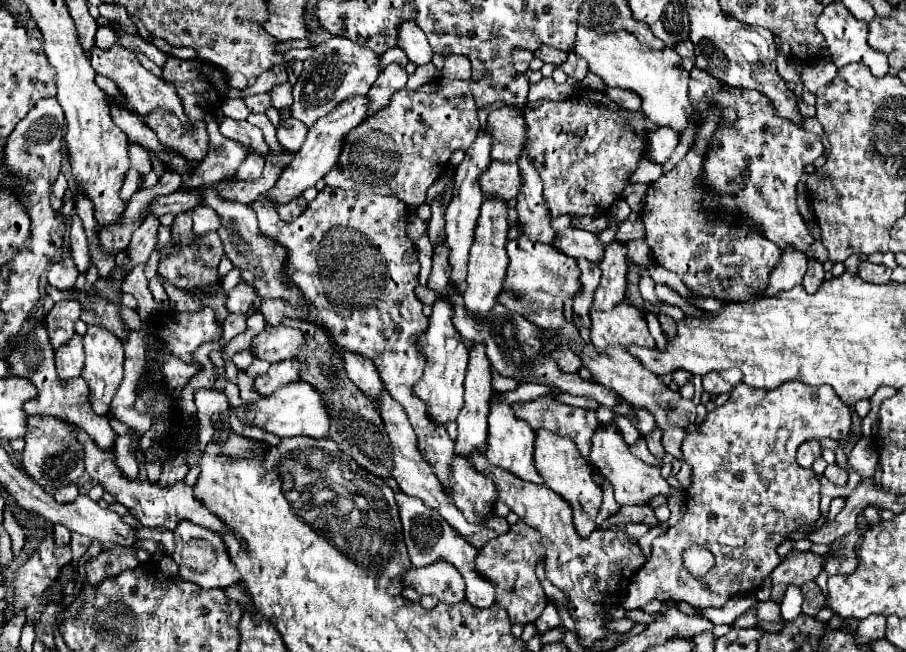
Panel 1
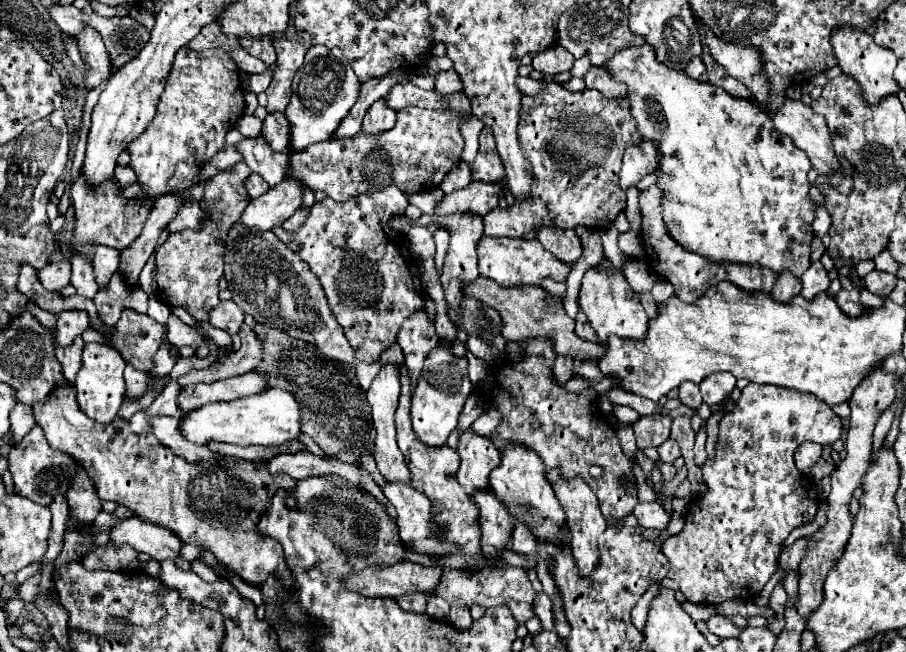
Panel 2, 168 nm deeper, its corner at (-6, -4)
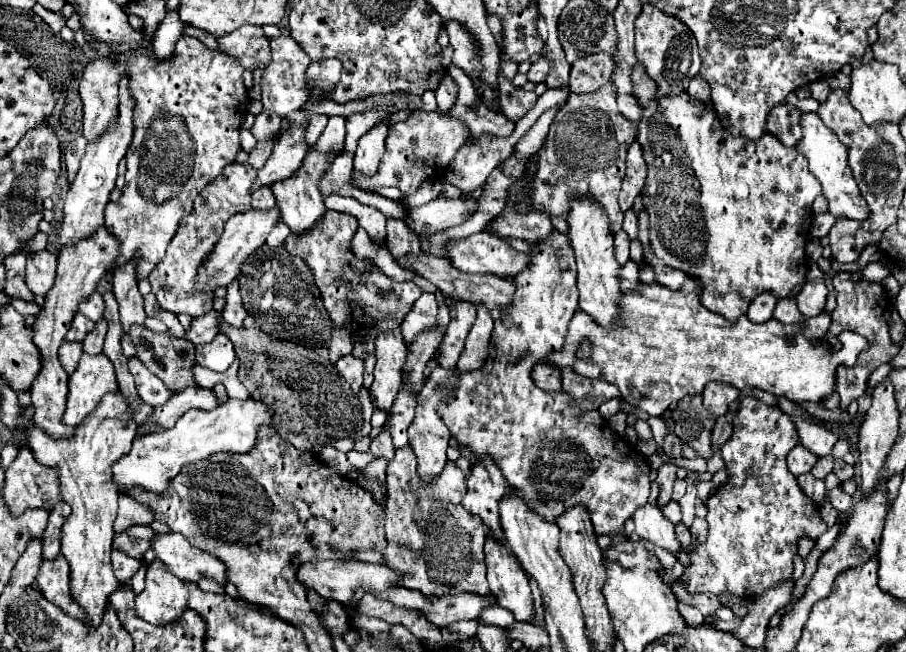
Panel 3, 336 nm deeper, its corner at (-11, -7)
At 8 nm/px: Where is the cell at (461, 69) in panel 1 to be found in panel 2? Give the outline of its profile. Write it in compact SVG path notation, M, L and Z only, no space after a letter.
M454 70L438 72L438 76L434 80L436 80L436 92L440 96L446 96L446 94L462 90L462 80L460 80L460 76Z

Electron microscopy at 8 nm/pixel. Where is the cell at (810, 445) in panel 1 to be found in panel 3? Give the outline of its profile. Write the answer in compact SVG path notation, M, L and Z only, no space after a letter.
M797 445L795 451L791 451L789 455L789 467L791 467L791 473L793 475L803 475L803 473L809 473L813 469L813 465L817 463L817 455L811 453L809 449L805 449L803 445Z

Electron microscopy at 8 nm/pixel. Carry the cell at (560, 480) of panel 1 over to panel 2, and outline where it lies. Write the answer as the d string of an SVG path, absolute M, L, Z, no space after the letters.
M550 470L548 480L550 480L552 488L554 488L554 494L558 496L558 502L562 504L562 508L566 512L566 526L568 526L568 532L570 532L570 550L572 550L572 556L576 560L578 574L588 578L590 572L598 566L598 546L596 546L596 540L606 530L606 520L600 514L598 500L594 496L594 492L590 492L590 488L582 482L582 478L562 480L560 472L556 472L556 470L552 472Z

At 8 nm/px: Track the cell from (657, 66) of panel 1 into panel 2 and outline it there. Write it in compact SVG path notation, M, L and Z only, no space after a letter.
M644 44L638 48L624 48L616 52L616 56L606 64L606 68L610 70L614 80L624 82L628 86L630 114L634 114L638 132L642 134L644 140L654 142L658 152L662 152L662 160L658 162L658 168L656 168L656 174L658 174L656 186L662 188L662 218L670 236L674 236L674 240L678 240L678 244L682 244L682 248L686 248L688 252L704 256L716 264L736 262L736 264L748 264L748 266L762 266L762 268L770 268L776 274L782 274L788 270L796 278L800 278L810 266L810 242L814 238L814 232L812 232L814 202L810 200L810 182L808 182L808 172L812 166L810 166L806 152L798 150L788 136L778 134L770 116L758 104L752 104L750 100L742 100L742 98L732 98L718 86L692 80L686 76L686 72L676 72L676 70L666 68L664 64L656 60L656 52L654 48L650 48L650 44Z

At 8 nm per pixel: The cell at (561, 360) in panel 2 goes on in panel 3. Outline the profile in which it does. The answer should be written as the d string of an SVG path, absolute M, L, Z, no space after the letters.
M539 363L539 367L535 367L533 375L535 375L535 383L539 383L539 387L543 391L557 393L563 387L561 385L561 369L559 367L551 367L547 363Z

